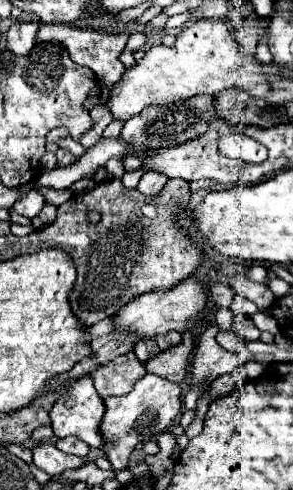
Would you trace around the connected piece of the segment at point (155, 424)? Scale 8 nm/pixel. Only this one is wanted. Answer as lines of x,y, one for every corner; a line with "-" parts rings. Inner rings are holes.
145,374
129,394
105,398
105,418
101,420
101,434
105,434
103,454
109,458
113,470
123,470
129,464
129,456
143,440
153,440
155,434
165,432
173,418
181,412
181,386
161,376
-
153,434
153,436
151,436

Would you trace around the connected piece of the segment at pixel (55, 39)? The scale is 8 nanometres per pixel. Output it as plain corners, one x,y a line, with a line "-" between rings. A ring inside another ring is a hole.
41,26
37,36
35,36
35,42
37,44
45,44
45,42
51,42
51,44
61,44
65,46
65,50
69,50
69,56
73,56
73,60
89,70
93,70
97,74
99,80
103,80
103,84
107,88
115,86
121,78
123,78
123,62
119,60
125,44
127,44
127,38
129,34
105,34
105,32
95,32
95,30
81,30
81,28
69,28
69,26

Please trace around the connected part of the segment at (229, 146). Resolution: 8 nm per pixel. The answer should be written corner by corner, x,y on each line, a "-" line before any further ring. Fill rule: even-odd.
241,134
223,136
219,140
219,152
223,156
239,158
239,160
245,160
245,162
263,162
267,158
265,146
261,146
259,142
255,142
247,136
241,136

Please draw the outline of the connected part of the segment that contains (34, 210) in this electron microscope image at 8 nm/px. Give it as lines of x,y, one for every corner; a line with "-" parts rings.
29,190
27,194
19,196
19,200
15,202
13,208
15,208
21,216
35,218
35,216
41,212
41,208
43,208
45,204
47,204
47,202
45,202
45,198
43,198
41,192
37,192
37,190

